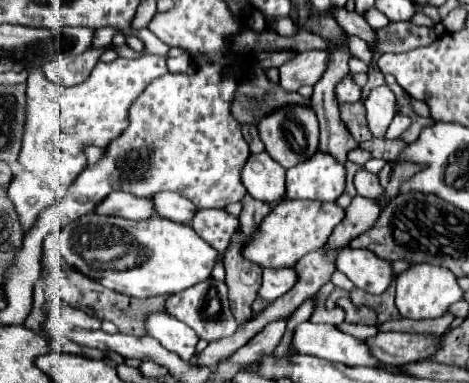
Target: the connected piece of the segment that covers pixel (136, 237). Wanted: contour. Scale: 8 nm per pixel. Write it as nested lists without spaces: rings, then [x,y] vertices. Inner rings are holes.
[[[159,192],[151,196],[157,208],[155,218],[145,222],[131,222],[113,216],[83,216],[63,230],[55,230],[47,240],[45,248],[55,248],[65,258],[65,262],[83,272],[85,276],[101,282],[103,286],[133,296],[171,296],[183,292],[203,280],[207,280],[219,262],[219,252],[209,246],[199,234],[189,226],[195,218],[197,206],[177,192]],[[111,246],[125,246],[119,252],[137,252],[137,266],[121,266],[119,258],[113,258]]]

